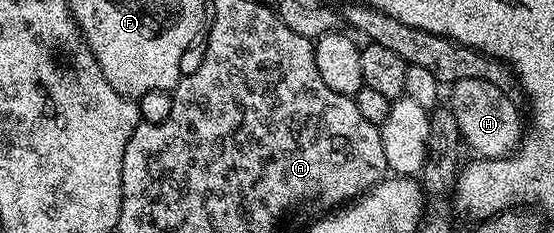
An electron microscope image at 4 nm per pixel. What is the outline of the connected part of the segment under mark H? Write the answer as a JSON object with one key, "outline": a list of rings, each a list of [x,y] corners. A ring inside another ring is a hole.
{"outline":[[[480,77],[477,79],[461,79],[450,86],[451,102],[449,108],[453,119],[457,121],[459,136],[472,149],[472,154],[484,157],[502,157],[506,158],[518,146],[521,140],[521,125],[519,129],[519,113],[515,110],[516,102],[503,94],[493,83],[483,81]]]}

